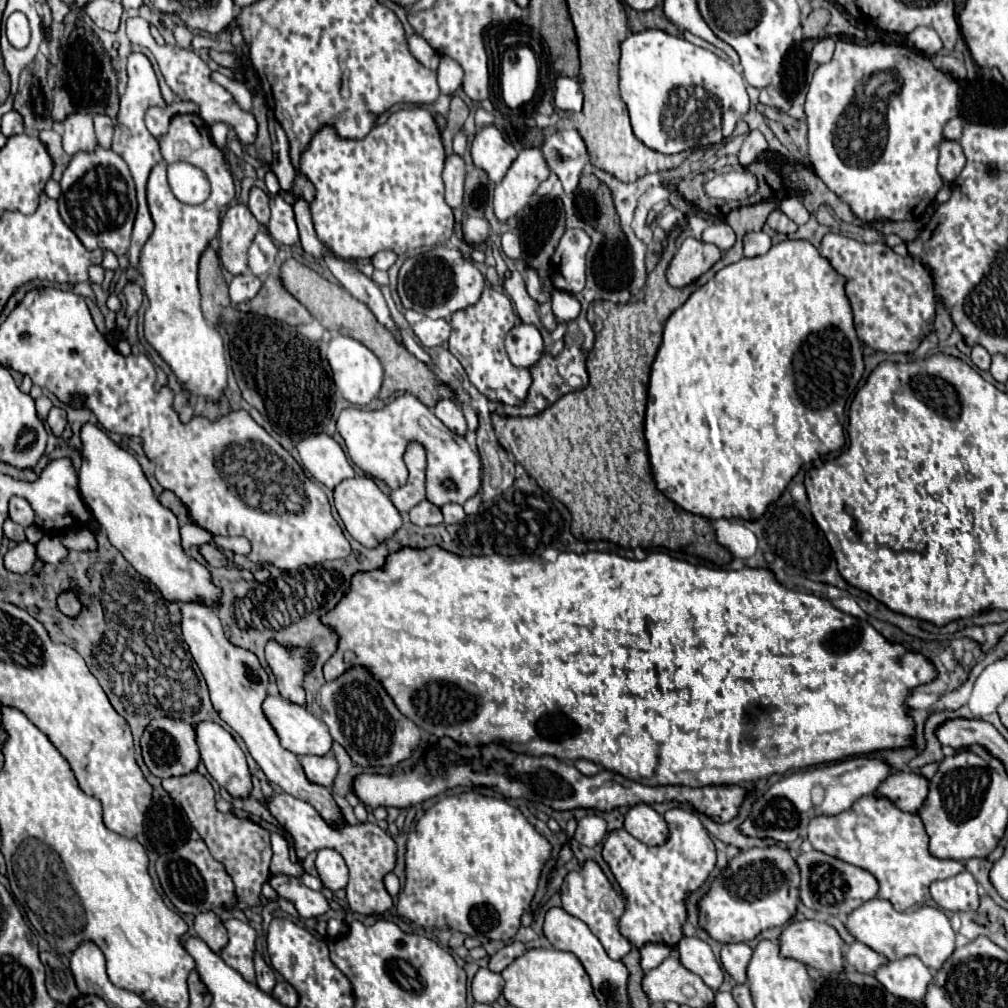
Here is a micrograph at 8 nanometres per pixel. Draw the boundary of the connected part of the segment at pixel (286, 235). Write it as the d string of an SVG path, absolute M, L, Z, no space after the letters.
M272 171L266 173L266 187L272 193L270 195L272 217L270 217L270 223L268 223L268 231L276 239L276 243L292 247L292 245L298 243L298 227L296 227L296 221L294 221L294 211L292 211L292 205L282 197L278 179Z

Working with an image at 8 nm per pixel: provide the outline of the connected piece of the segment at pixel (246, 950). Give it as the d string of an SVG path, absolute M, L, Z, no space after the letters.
M228 919L224 921L224 927L228 931L228 945L220 951L220 957L236 969L246 981L254 983L254 941L256 941L256 931L238 919Z

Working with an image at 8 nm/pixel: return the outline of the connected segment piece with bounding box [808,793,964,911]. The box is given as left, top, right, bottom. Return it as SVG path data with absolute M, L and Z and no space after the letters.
M880 793L858 799L850 809L834 817L816 815L808 823L808 841L816 851L868 869L880 883L878 899L890 901L898 911L924 905L930 899L928 887L932 881L954 877L964 871L960 861L938 859L928 851L928 833L918 813L900 811Z

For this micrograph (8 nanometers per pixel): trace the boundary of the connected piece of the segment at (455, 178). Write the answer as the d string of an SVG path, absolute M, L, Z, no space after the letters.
M452 153L446 159L446 167L444 167L444 185L446 185L446 203L456 209L462 205L464 196L464 175L466 175L466 165L464 159L456 153Z

